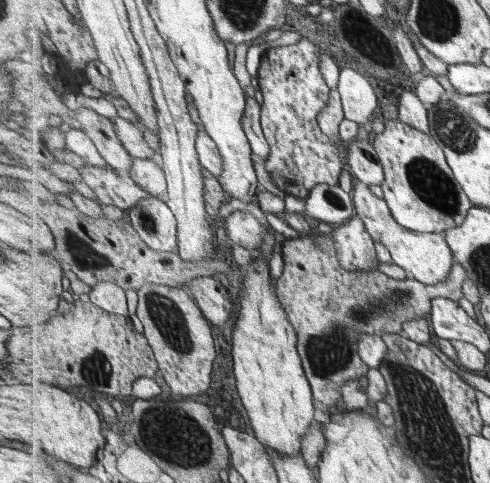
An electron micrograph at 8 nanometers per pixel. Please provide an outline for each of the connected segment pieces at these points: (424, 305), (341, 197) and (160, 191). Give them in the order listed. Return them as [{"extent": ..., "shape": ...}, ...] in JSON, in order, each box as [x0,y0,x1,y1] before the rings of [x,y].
[{"extent":[276,234,468,424],"shape":[[[319,234],[314,239],[288,239],[282,244],[282,258],[285,262],[282,274],[277,281],[276,293],[281,298],[281,304],[288,310],[289,320],[297,330],[298,348],[304,365],[306,376],[312,385],[314,404],[316,405],[316,420],[323,424],[329,423],[333,408],[341,405],[341,388],[349,380],[367,376],[369,366],[361,360],[359,354],[360,334],[385,337],[390,334],[404,334],[405,323],[411,320],[424,319],[425,314],[431,314],[432,301],[437,298],[447,298],[462,302],[465,300],[463,285],[468,280],[468,270],[455,262],[448,276],[439,284],[423,284],[411,277],[396,279],[379,269],[374,271],[350,271],[340,263],[337,247],[331,234]]]},{"extent":[305,184,356,226],"shape":[[[318,184],[312,188],[312,192],[305,198],[305,216],[318,219],[330,226],[341,225],[350,220],[356,214],[356,206],[351,192],[347,193],[339,185]]]},{"extent":[129,158,168,198],"shape":[[[134,158],[134,165],[129,176],[133,177],[135,182],[152,196],[166,198],[168,192],[166,172],[162,165],[157,164],[153,159]]]}]

